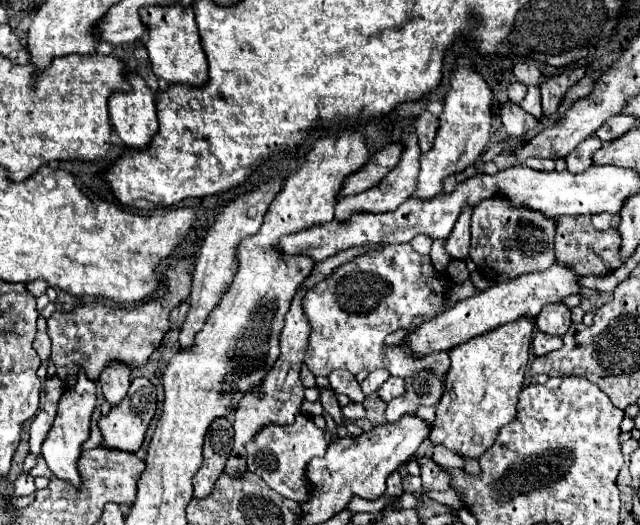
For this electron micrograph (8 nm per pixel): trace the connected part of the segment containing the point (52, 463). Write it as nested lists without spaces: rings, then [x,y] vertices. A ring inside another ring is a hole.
[[[80,370],[78,384],[64,392],[64,396],[58,404],[58,414],[56,414],[54,426],[42,444],[42,458],[46,460],[46,464],[54,472],[54,476],[72,484],[78,490],[84,486],[80,470],[78,470],[78,460],[82,454],[82,444],[90,438],[90,420],[92,420],[94,408],[96,408],[96,384],[92,380],[88,380],[84,376],[84,372]]]

